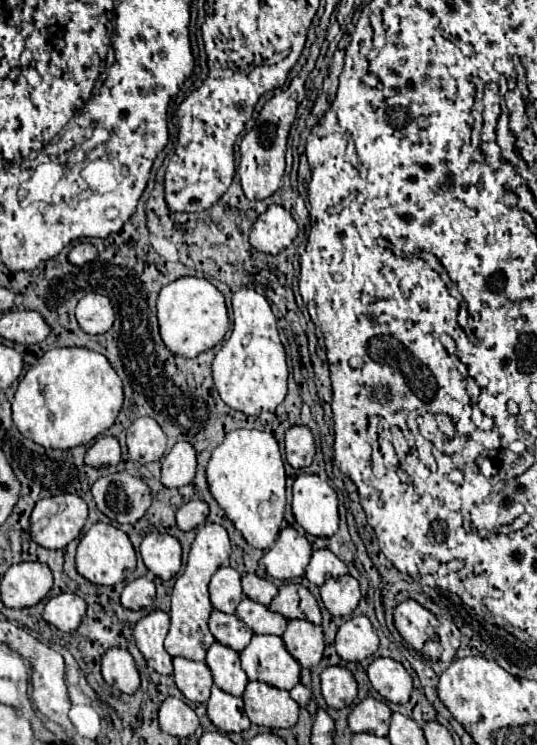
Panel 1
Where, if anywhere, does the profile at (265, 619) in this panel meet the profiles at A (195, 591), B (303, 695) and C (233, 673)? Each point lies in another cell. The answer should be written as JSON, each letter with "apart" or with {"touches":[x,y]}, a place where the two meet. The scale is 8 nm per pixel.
{"A":"apart","B":"apart","C":"apart"}

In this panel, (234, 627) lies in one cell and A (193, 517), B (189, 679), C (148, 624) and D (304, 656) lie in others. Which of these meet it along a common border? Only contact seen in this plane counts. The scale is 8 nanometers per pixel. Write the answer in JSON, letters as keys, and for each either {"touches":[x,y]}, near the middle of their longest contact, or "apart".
{"A":"apart","B":"apart","C":"apart","D":"apart"}

